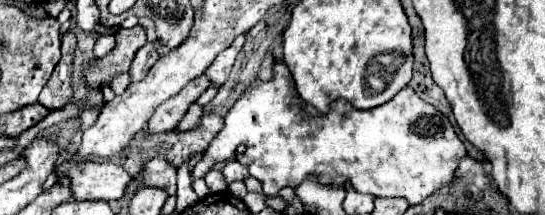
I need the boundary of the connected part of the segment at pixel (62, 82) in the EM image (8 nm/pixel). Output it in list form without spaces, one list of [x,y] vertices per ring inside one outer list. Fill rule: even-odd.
[[[66,32],[62,36],[62,60],[54,68],[52,78],[46,82],[46,86],[38,98],[38,102],[42,106],[46,106],[48,110],[56,110],[56,108],[66,106],[74,96],[74,88],[72,88],[74,48],[76,48],[76,36],[72,32]]]

